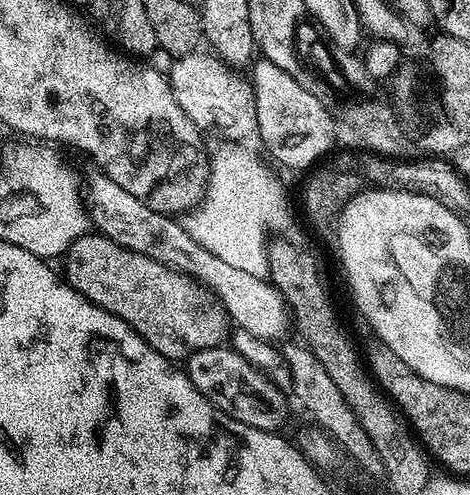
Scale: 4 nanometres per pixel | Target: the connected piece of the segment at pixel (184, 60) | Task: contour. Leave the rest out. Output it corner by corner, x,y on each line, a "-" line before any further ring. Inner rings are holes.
199,54
180,55
169,68
177,105
185,109
185,117
189,117
189,121
193,121
193,125
197,125
200,131
216,131
223,141
247,141
243,139
254,136
259,129
255,88
242,74
234,73
216,54

